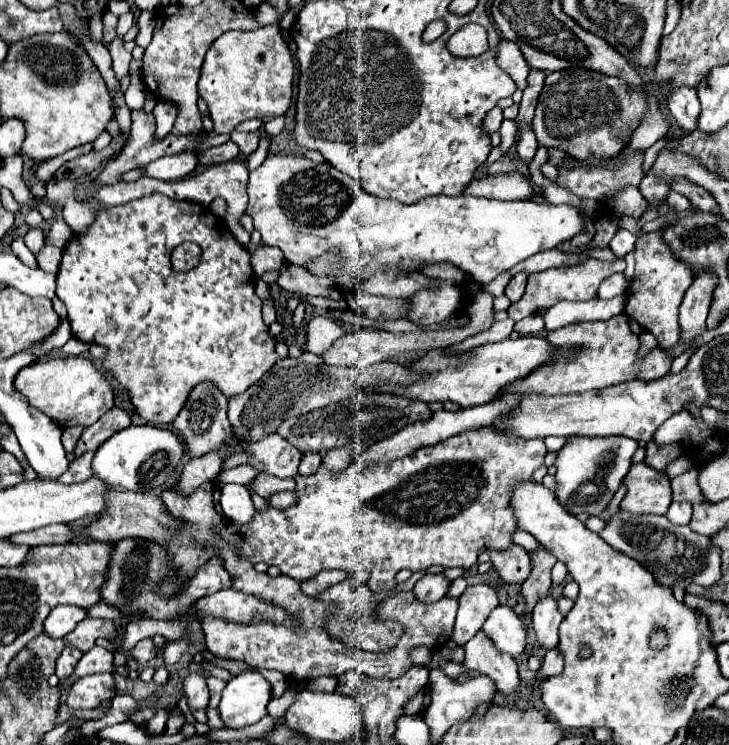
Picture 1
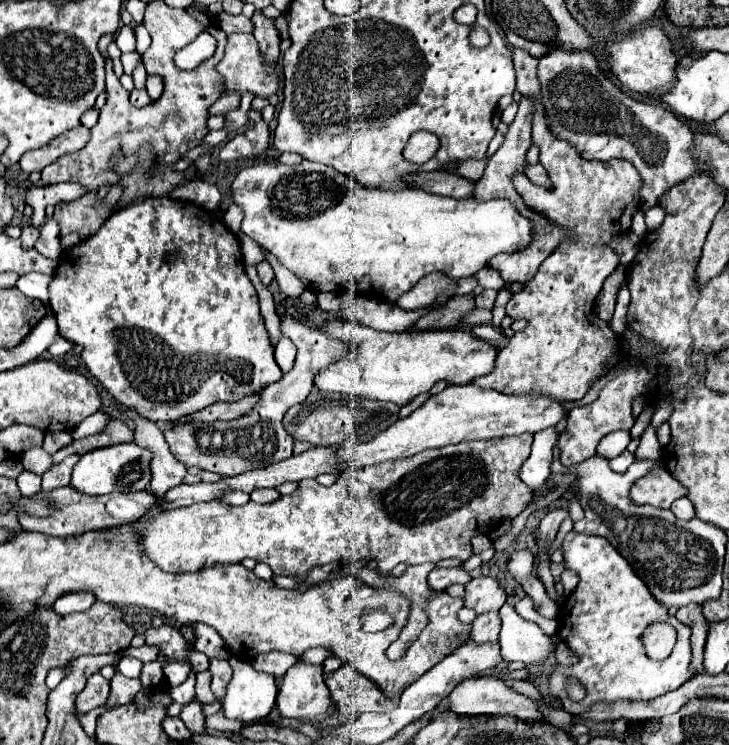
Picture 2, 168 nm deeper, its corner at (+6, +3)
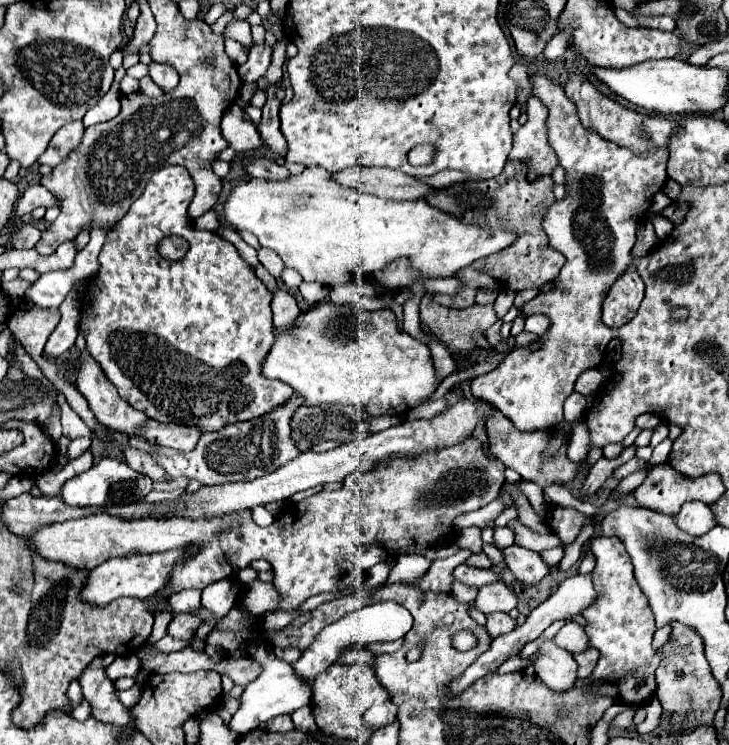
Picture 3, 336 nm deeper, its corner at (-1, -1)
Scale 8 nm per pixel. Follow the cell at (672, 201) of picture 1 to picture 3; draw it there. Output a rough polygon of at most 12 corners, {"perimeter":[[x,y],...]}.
{"perimeter":[[659,214],[651,218],[655,232],[661,240],[673,230],[667,218]]}

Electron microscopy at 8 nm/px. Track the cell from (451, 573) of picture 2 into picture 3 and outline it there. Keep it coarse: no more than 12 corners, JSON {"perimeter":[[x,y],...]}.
{"perimeter":[[469,564],[455,568],[453,578],[467,586],[481,588],[499,580],[491,568]]}

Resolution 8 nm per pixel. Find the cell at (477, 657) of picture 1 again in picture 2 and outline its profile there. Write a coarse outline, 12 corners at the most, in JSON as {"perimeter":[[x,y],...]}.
{"perimeter":[[496,612],[476,616],[470,630],[474,644],[496,644],[500,620]]}

